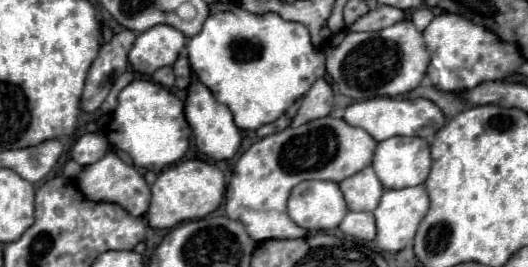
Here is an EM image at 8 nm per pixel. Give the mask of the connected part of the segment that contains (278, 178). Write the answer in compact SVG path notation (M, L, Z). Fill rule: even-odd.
M322 117L302 127L288 127L268 135L254 143L236 163L226 189L226 215L240 221L256 243L266 239L306 237L308 231L298 227L286 211L292 187L306 179L340 183L372 163L374 147L376 141L366 131L334 117Z

